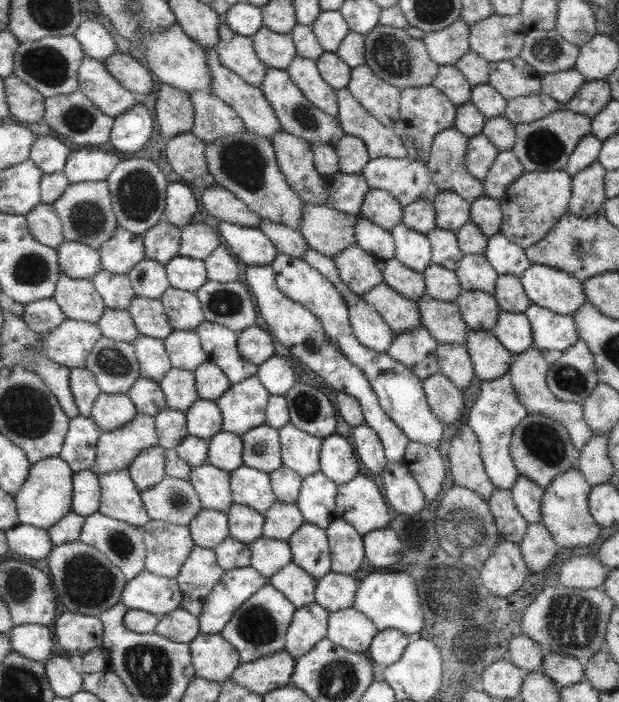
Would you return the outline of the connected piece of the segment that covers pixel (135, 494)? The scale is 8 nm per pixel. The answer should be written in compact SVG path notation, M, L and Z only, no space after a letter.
M129 469L98 477L102 484L101 514L143 527L152 519Z

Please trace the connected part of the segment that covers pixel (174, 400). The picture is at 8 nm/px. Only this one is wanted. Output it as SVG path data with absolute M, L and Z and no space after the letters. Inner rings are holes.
M173 367L160 385L171 408L187 412L200 399L194 371Z

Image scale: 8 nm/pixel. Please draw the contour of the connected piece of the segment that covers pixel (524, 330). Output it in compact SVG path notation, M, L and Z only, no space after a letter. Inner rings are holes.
M503 310L493 333L514 355L535 346L534 330L526 313Z

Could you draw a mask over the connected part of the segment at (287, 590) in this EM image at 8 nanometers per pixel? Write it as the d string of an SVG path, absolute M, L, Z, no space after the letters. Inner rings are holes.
M294 562L271 577L269 583L286 594L298 608L315 602L318 579Z

